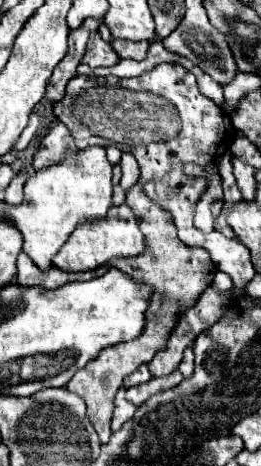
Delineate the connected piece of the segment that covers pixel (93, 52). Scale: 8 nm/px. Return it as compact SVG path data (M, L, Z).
M92 33L90 35L90 41L88 41L88 49L84 53L84 59L82 63L90 65L92 69L94 67L110 67L118 61L120 57L114 53L114 49L110 47L110 43L106 43L98 33Z

